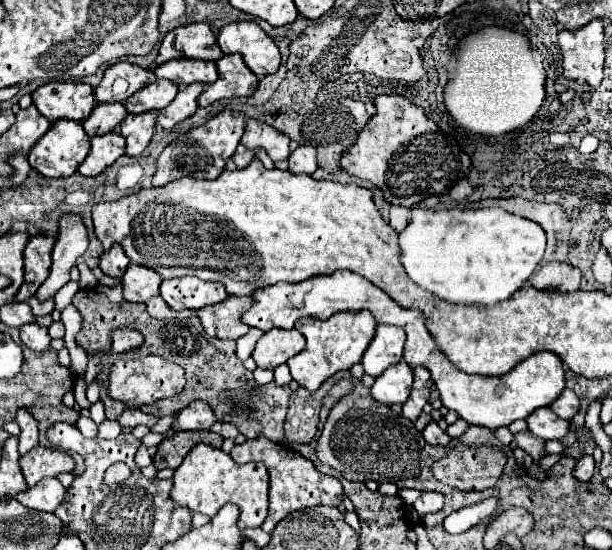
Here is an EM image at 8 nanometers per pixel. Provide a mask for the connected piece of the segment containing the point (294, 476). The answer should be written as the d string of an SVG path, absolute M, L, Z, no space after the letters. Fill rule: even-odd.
M259 437L253 441L245 441L243 445L235 445L231 451L231 457L235 459L237 465L245 465L249 461L259 461L259 463L267 465L267 471L269 471L269 513L261 525L261 529L267 533L271 533L273 527L291 511L315 507L315 505L339 507L343 503L343 487L341 487L339 479L333 479L329 475L321 475L309 459L295 453L287 445L273 443L265 437Z

